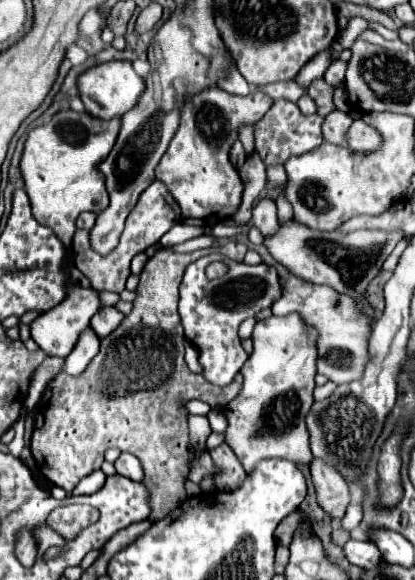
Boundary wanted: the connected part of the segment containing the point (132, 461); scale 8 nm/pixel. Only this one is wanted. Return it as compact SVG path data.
M122 452L120 458L114 462L114 466L116 466L116 472L118 474L122 474L122 476L126 476L130 480L140 482L144 478L144 470L142 470L140 460L136 456L128 454L128 452Z

